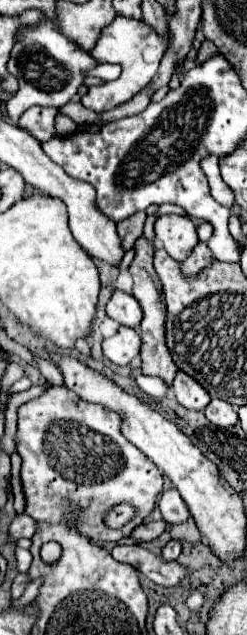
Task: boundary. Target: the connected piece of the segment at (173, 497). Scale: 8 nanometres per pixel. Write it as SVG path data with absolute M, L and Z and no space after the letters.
M175 489L163 491L161 501L159 501L159 509L161 509L163 519L165 519L169 525L183 523L183 521L187 521L187 517L189 517L189 509L187 509L187 505L183 503L179 491L175 491Z

